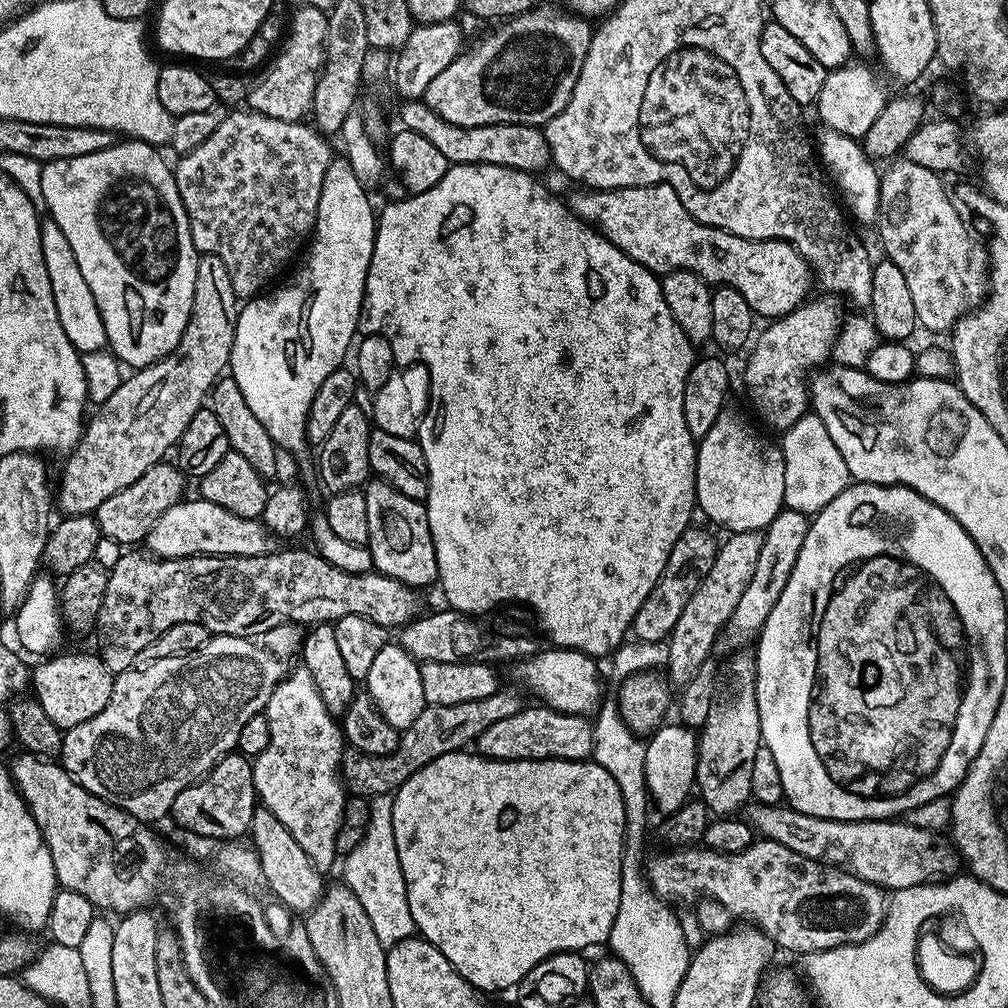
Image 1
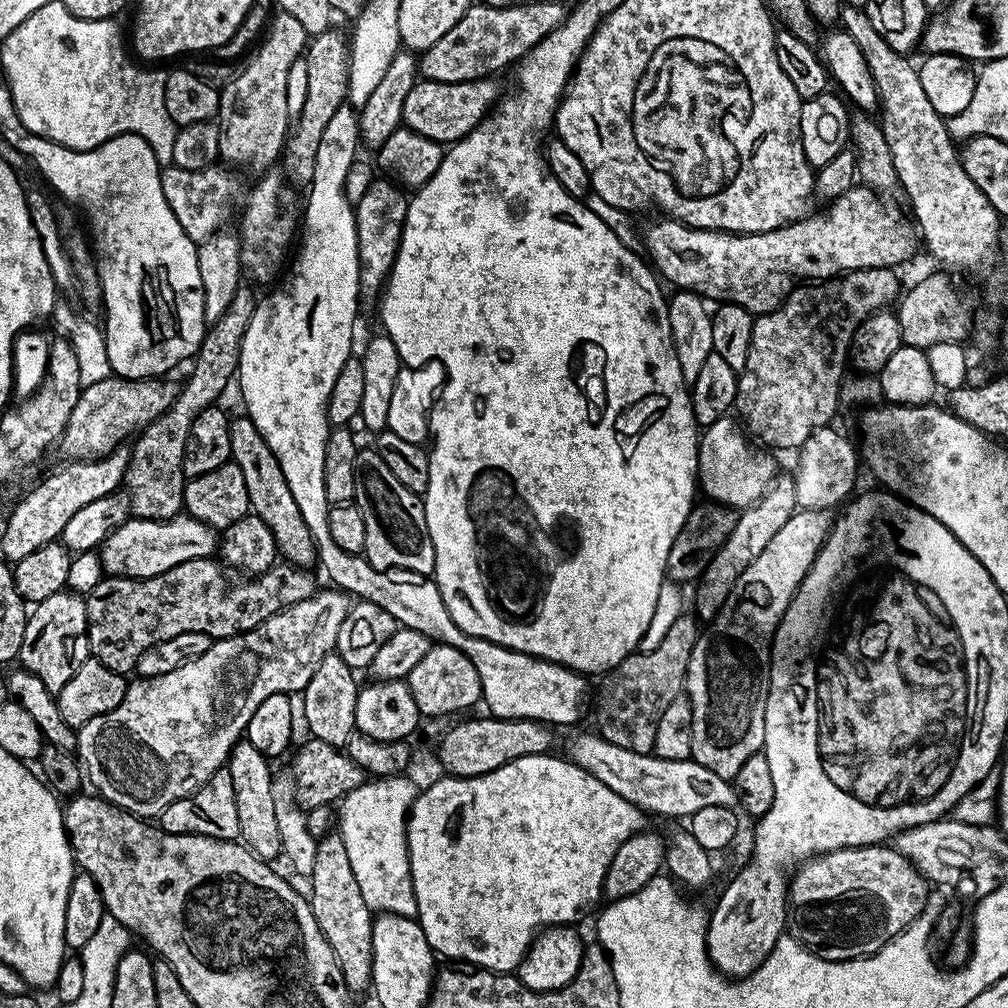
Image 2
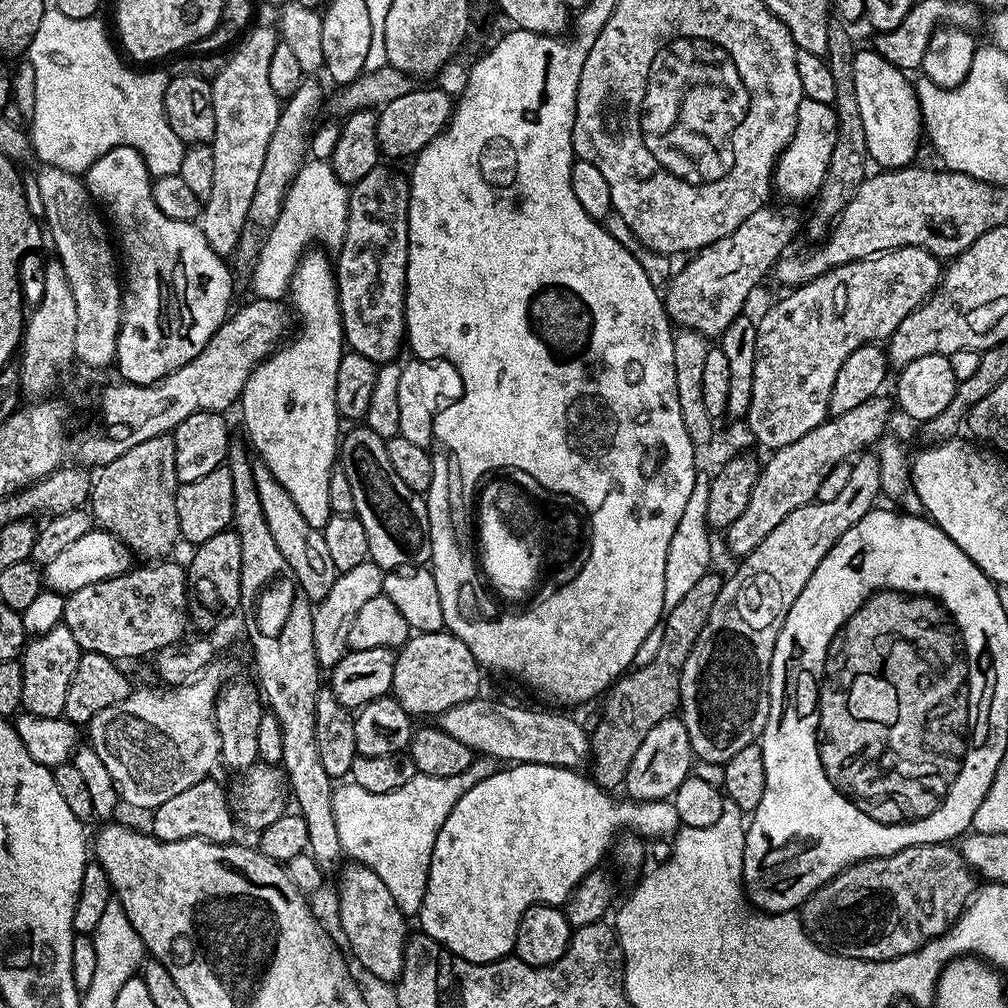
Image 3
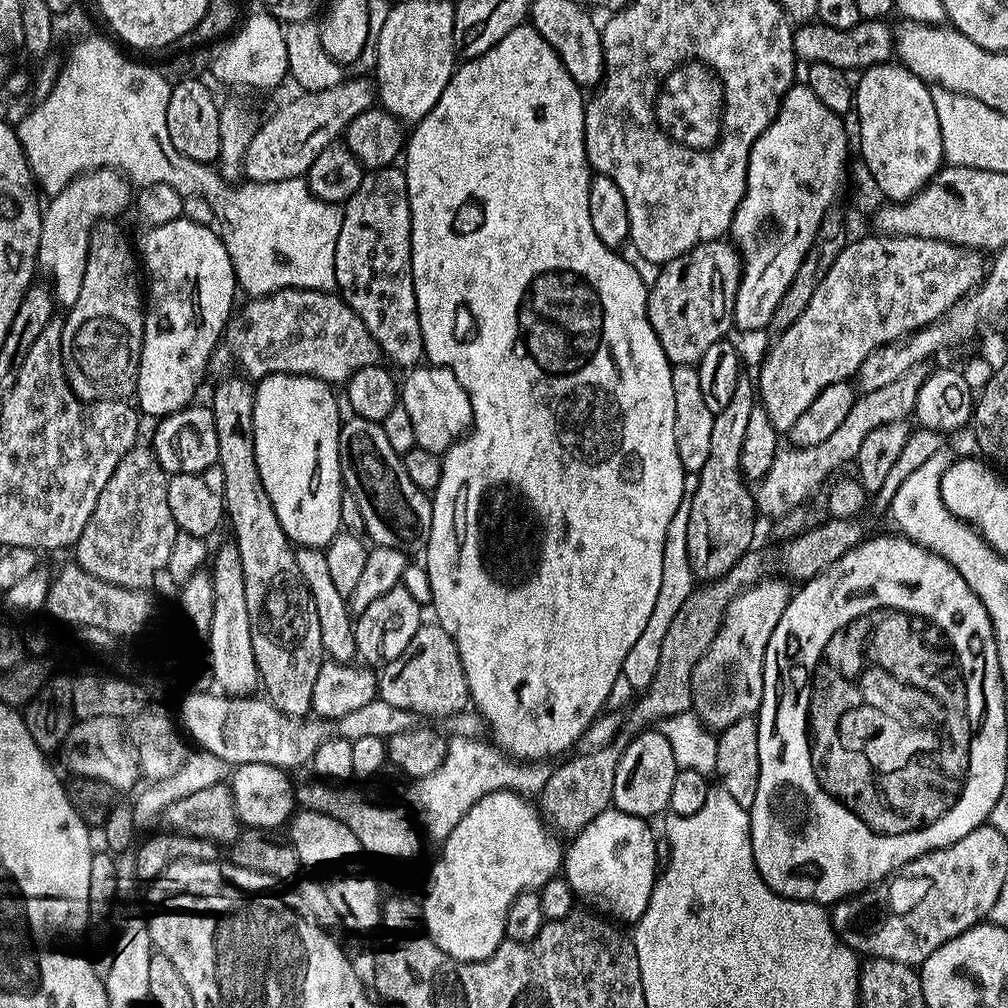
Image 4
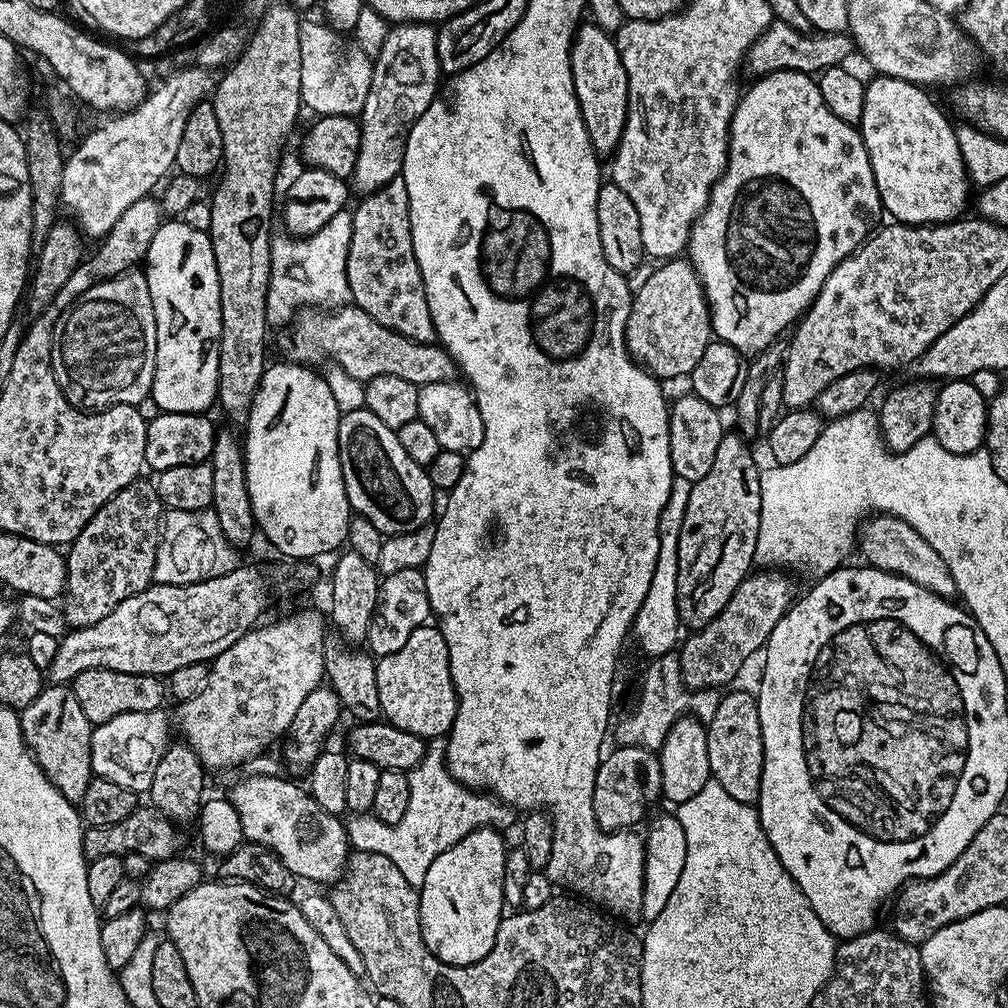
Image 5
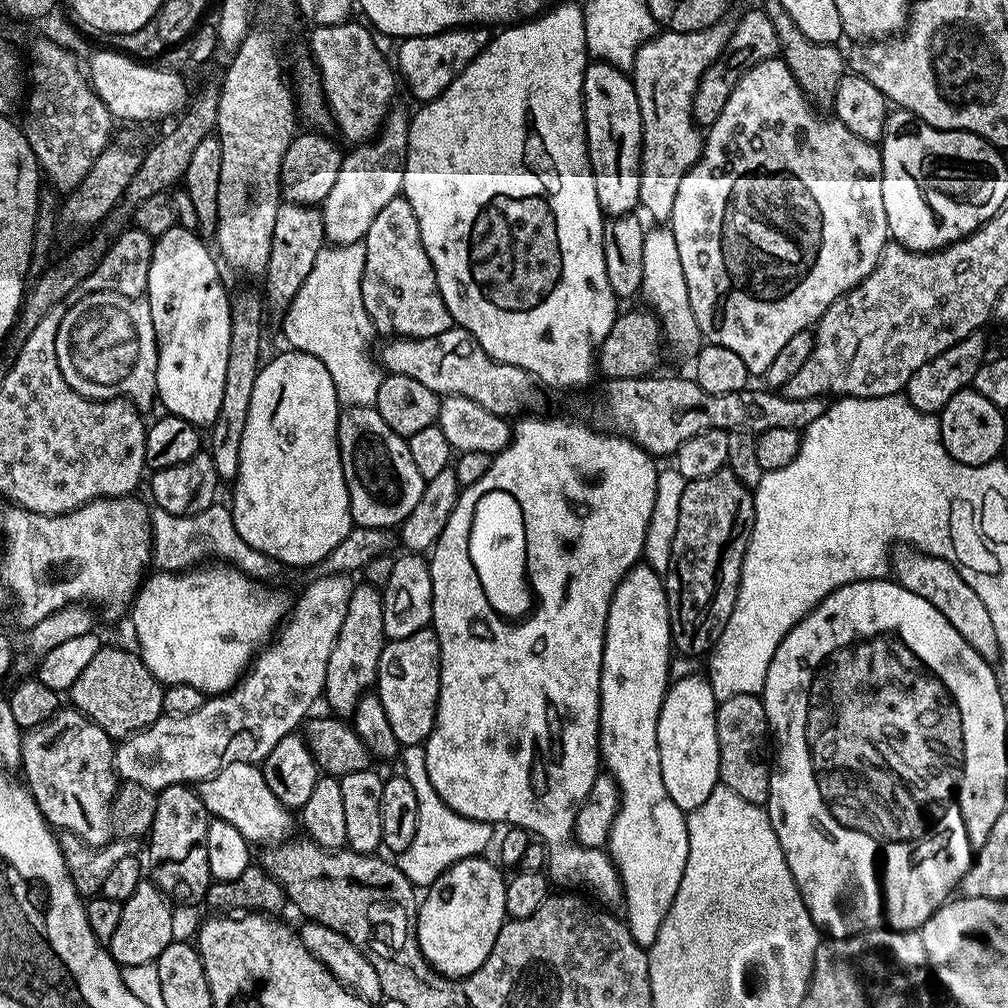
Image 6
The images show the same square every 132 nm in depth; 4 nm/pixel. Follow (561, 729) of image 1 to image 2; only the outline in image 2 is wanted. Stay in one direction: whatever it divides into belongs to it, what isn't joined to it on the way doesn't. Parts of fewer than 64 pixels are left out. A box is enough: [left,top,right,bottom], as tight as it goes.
[438,714,553,776]

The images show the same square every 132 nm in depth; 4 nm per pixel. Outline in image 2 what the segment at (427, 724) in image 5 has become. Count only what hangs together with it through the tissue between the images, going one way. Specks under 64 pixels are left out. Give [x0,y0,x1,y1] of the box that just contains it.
[407,643,481,718]

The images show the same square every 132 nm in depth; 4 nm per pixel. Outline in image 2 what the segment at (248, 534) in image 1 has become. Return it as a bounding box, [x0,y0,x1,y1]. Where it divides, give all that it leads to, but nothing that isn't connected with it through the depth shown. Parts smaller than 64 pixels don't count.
[98,514,217,580]

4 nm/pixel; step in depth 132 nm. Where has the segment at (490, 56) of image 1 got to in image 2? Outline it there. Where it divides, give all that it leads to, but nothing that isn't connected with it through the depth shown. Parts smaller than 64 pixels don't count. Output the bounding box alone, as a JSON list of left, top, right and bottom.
[402,78,502,146]

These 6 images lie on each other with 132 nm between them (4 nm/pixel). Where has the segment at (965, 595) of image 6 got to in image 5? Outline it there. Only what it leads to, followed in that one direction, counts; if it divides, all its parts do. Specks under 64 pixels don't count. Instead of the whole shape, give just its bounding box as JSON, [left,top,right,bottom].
[858,514,957,598]

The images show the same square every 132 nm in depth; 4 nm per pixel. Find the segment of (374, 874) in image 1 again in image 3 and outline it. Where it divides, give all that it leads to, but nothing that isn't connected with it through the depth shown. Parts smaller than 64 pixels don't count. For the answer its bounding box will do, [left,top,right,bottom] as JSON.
[332,756,498,917]

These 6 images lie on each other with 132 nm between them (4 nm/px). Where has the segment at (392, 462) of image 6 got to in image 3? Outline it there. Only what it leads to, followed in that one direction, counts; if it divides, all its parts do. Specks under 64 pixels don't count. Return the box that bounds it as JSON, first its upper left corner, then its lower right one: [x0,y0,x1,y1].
[338,426,432,570]

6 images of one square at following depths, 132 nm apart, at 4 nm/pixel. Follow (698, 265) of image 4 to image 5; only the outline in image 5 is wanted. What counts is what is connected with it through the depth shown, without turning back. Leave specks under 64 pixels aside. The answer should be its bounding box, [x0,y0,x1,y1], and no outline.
[624,258,712,381]

